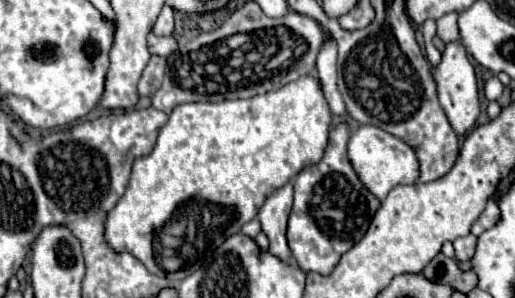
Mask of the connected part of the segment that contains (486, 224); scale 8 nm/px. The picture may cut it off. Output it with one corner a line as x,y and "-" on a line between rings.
489,199
489,201
487,201
487,205
485,205
485,209
483,209
483,213
481,213
481,215
479,215
479,219
473,223
471,233
473,233
473,235
481,235
485,229
493,227
493,223
497,223
497,219
499,219
497,205
495,205
495,201
493,201
493,199

